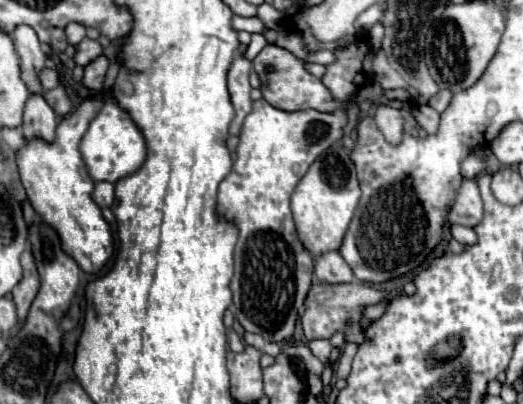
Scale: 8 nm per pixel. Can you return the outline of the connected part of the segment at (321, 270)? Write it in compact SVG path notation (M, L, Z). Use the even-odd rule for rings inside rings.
M326 252L316 258L316 270L314 270L318 282L322 284L342 284L352 282L354 274L350 266L344 262L344 258L338 252Z

